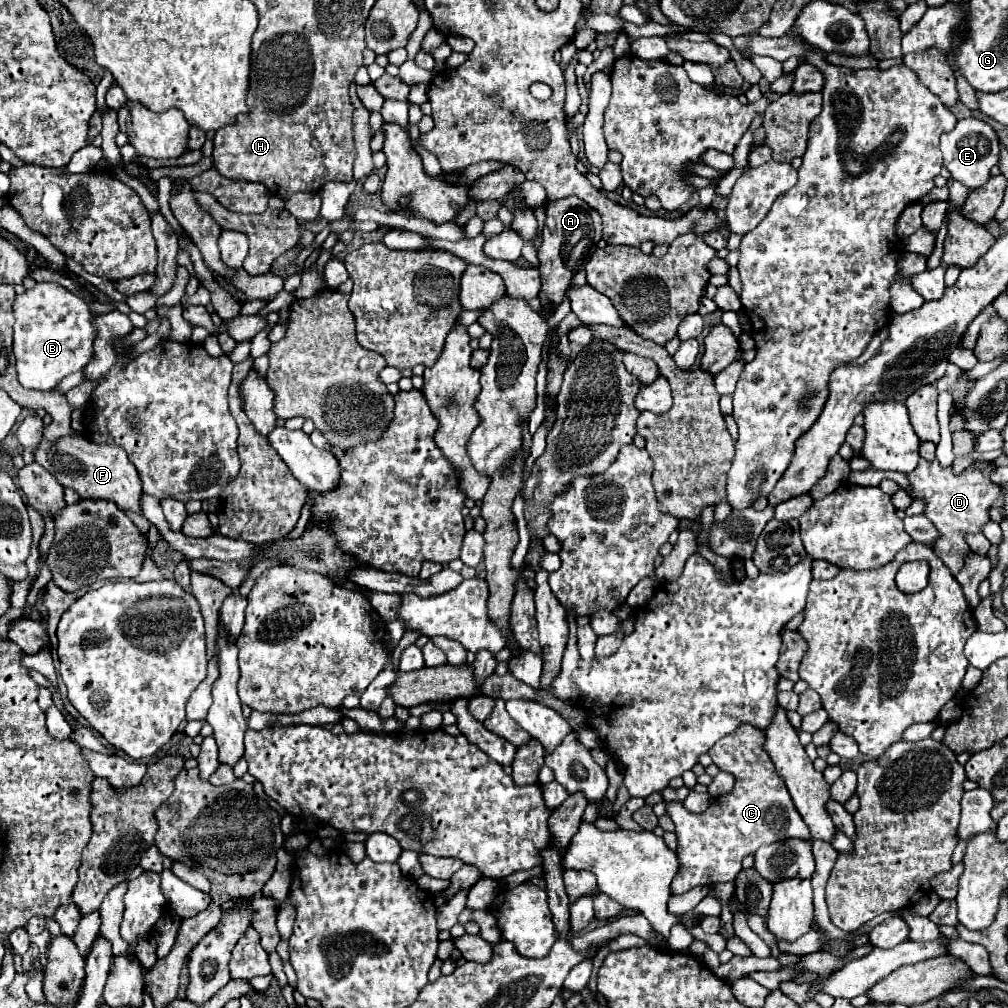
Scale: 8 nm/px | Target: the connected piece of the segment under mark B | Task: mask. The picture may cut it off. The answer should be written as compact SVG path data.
M37 283L33 289L19 293L13 303L13 315L13 353L23 387L51 391L63 377L81 371L91 361L97 329L89 303L59 283Z

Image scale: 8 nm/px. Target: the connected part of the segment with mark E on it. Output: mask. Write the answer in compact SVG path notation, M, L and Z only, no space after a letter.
M961 119L957 121L953 131L941 135L941 153L945 159L945 167L951 171L953 179L967 185L969 189L977 189L991 177L989 171L999 159L999 139L997 133L979 119Z

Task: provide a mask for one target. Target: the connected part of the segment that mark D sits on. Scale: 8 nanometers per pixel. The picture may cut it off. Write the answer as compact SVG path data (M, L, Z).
M921 459L917 469L907 475L911 481L911 495L915 499L923 499L927 503L925 515L935 523L939 529L939 539L933 543L933 549L941 557L941 561L957 575L963 567L963 559L969 553L969 545L965 543L967 533L979 533L981 525L989 521L989 507L993 501L1001 497L1001 489L989 481L989 467L987 465L973 465L963 475L953 475L951 467L943 469L939 461L925 461Z

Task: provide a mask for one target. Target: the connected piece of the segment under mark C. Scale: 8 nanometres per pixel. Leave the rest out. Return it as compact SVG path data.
M741 725L737 733L719 739L711 747L709 755L713 763L735 777L735 787L731 793L713 799L705 813L691 813L683 803L667 803L667 815L675 823L677 857L681 865L675 875L675 883L671 883L673 895L685 893L697 885L733 881L741 871L743 857L755 853L761 845L789 837L809 841L809 829L799 817L781 775L771 763L771 757L763 751L763 743L763 731L751 725Z

